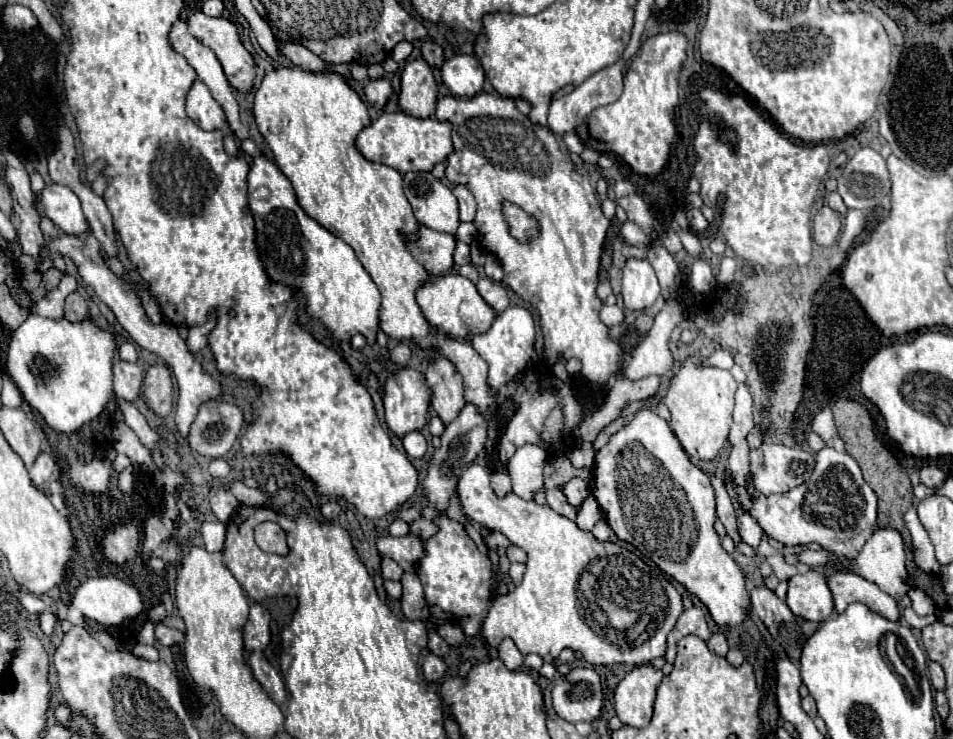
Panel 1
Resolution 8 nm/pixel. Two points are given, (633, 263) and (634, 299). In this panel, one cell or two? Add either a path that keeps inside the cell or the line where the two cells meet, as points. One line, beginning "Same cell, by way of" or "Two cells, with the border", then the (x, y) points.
Same cell, by way of (642, 275)

